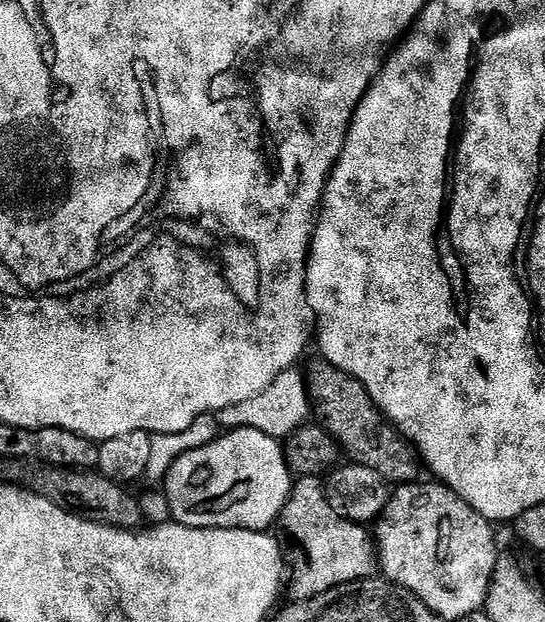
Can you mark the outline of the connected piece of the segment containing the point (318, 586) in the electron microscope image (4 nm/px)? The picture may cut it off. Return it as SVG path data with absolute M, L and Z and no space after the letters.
M304 475L302 477L296 478L294 480L293 486L291 488L291 497L287 500L285 509L279 514L277 520L278 526L281 528L283 526L283 531L288 535L289 538L295 542L295 547L299 552L295 555L295 564L290 564L289 567L289 591L291 587L291 596L292 600L298 601L301 599L312 599L317 597L321 593L325 593L329 589L333 589L337 585L345 585L346 583L356 583L358 579L370 579L376 574L377 571L377 551L373 546L373 535L370 530L362 523L354 523L349 521L345 517L341 517L341 513L337 513L337 509L333 509L333 505L327 499L327 492L325 490L325 483L322 478L316 477L314 475Z

